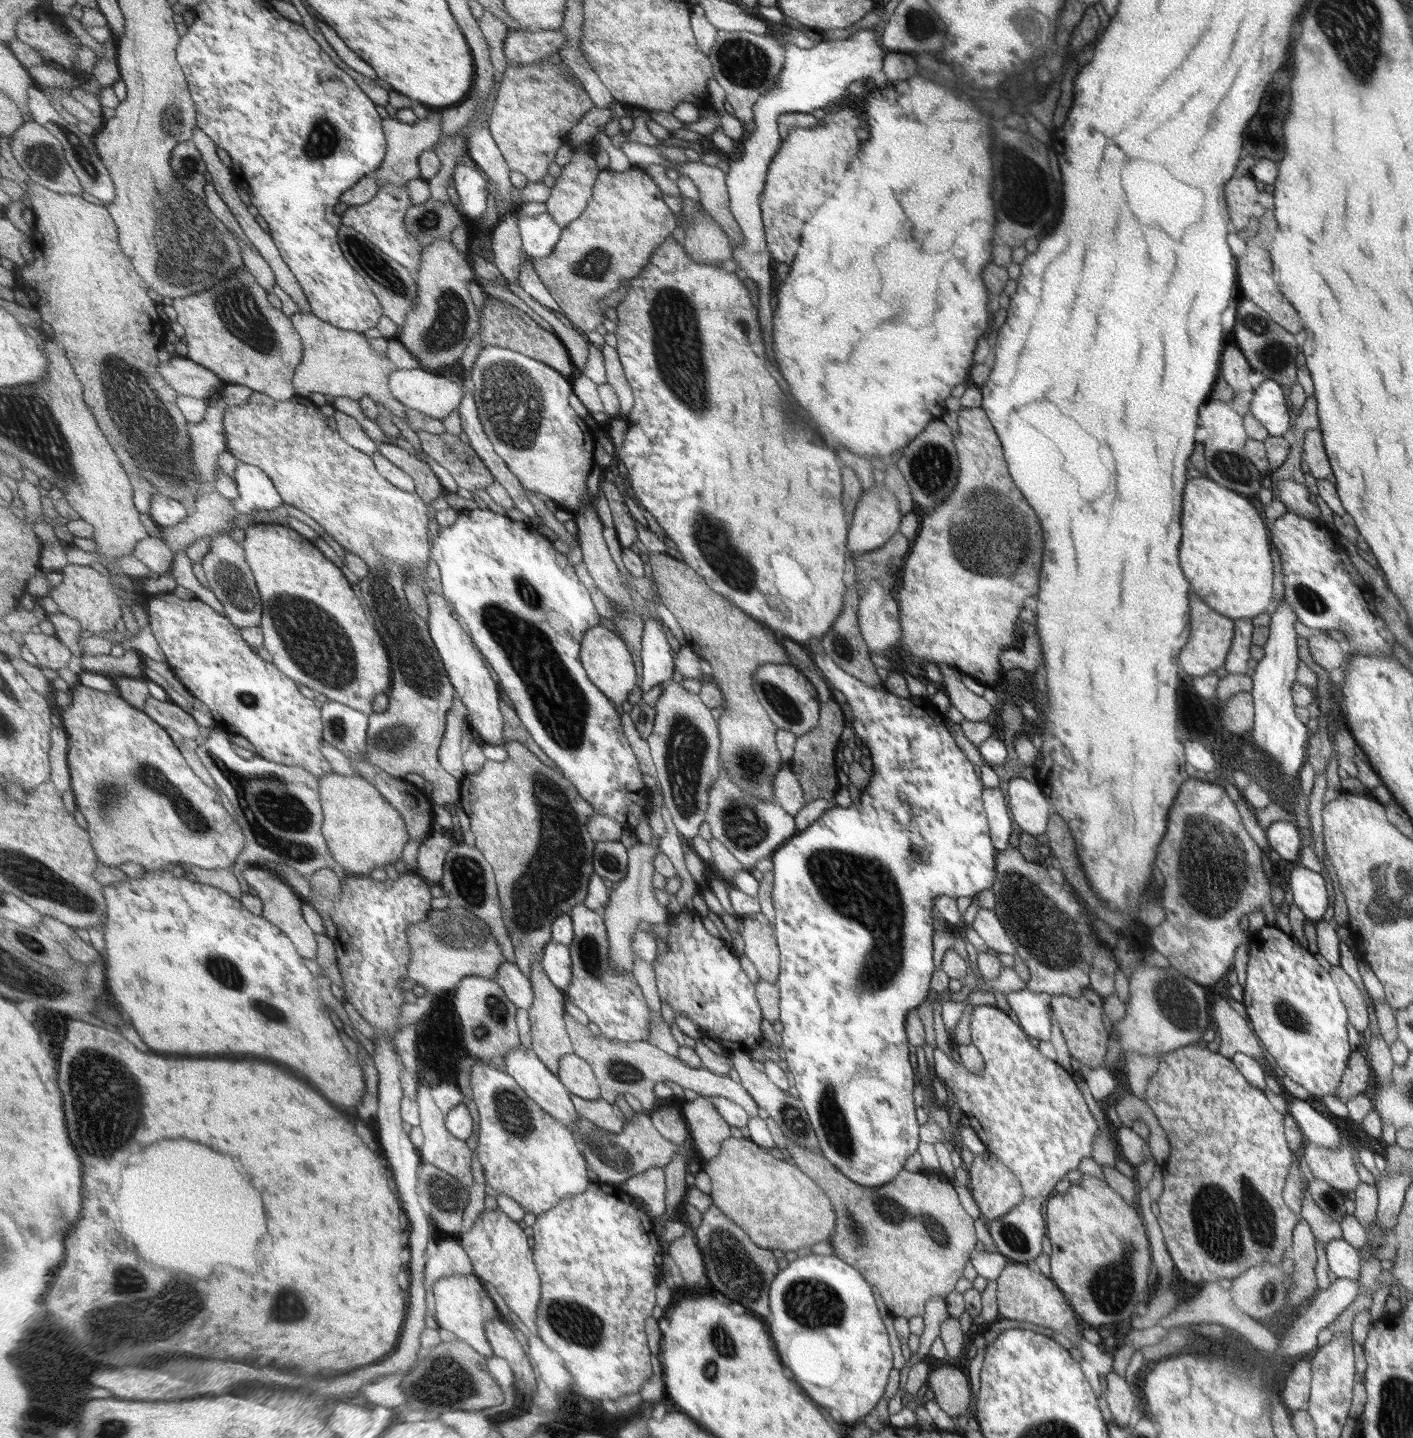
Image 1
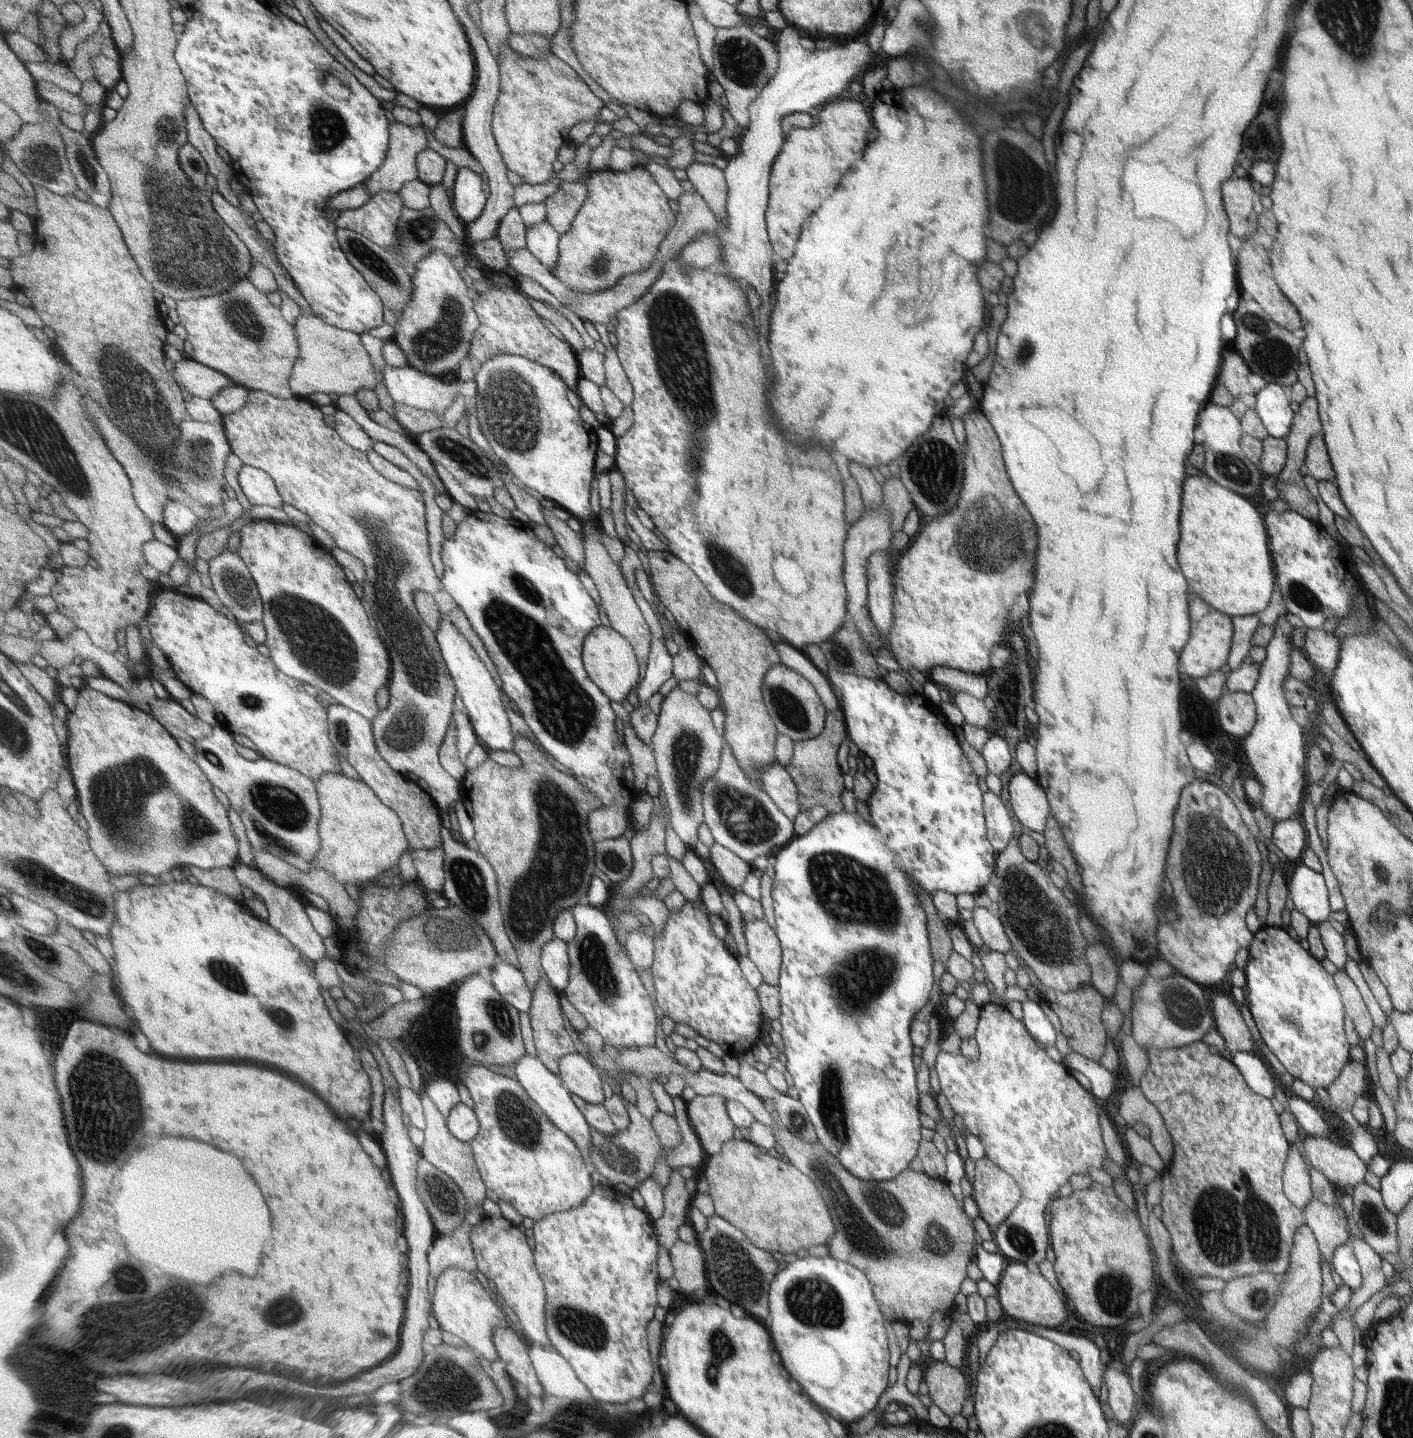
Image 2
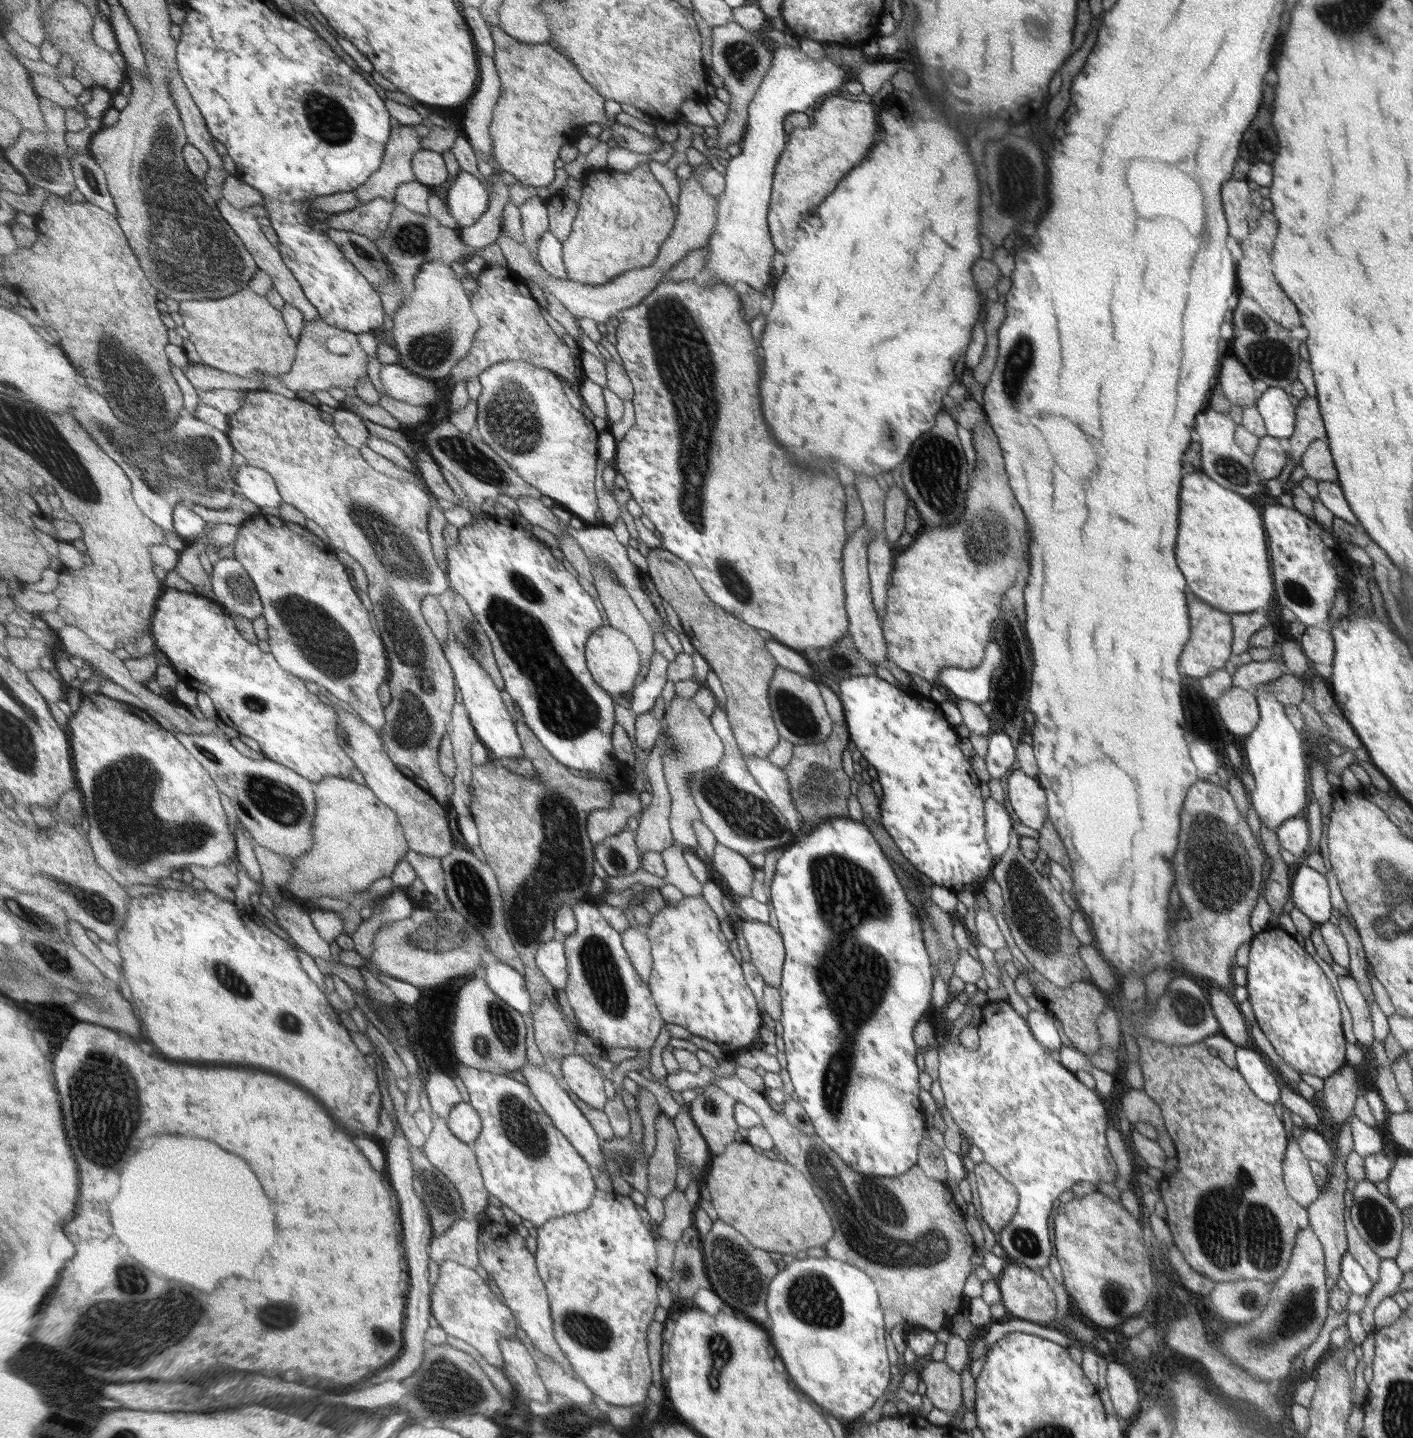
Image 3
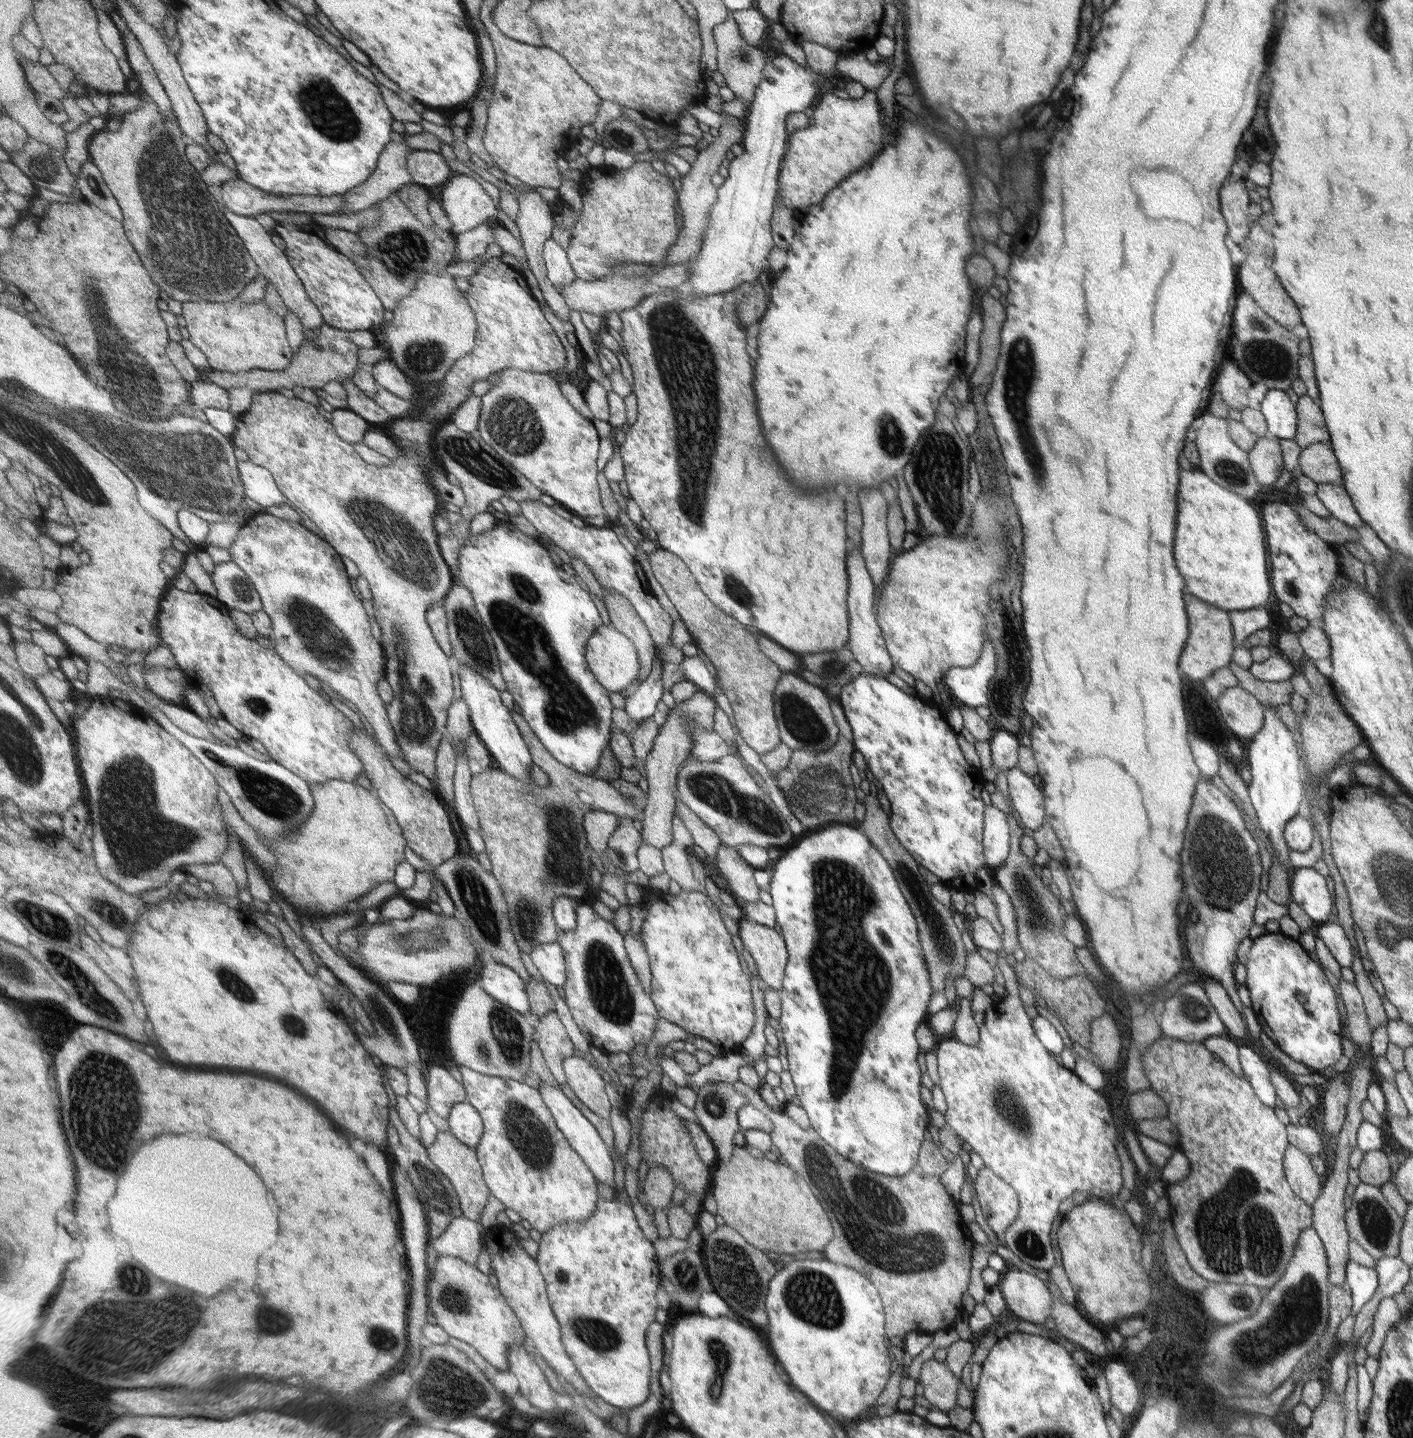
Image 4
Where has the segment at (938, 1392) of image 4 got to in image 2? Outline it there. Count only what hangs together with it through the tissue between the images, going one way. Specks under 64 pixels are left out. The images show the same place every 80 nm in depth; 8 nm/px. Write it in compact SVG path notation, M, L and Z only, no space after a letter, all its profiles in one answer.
M937 1361L924 1370L923 1381L928 1386L928 1397L941 1412L948 1417L961 1412L967 1382L959 1369Z

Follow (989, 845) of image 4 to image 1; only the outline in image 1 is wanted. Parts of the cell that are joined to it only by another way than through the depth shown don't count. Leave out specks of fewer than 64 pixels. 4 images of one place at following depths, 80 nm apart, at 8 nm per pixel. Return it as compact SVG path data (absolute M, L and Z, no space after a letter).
M999 787L983 790L983 807L986 808L986 820L989 823L990 839L997 850L1008 848L1011 833L1011 818Z

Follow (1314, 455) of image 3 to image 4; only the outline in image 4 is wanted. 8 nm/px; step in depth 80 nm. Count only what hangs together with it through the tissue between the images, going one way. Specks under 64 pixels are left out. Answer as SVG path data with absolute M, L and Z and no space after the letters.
M1315 443L1305 447L1298 460L1299 474L1316 483L1341 485L1341 467L1327 446Z

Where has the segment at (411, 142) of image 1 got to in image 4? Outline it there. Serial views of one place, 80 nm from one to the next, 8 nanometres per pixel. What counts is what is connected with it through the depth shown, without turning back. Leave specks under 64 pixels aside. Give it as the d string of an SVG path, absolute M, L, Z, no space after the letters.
M405 132L394 134L369 180L344 195L347 204L340 210L340 214L367 210L377 202L387 200L402 186L413 183L414 178L408 165L408 158L413 151Z

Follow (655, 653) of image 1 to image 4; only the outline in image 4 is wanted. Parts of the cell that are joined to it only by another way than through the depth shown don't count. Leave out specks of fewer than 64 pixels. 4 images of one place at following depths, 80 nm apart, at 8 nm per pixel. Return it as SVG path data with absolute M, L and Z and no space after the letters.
M656 657L652 673L639 683L637 690L625 700L624 710L631 717L631 722L633 720L639 724L643 719L651 718L657 712L665 690L662 679L665 663L661 658Z

